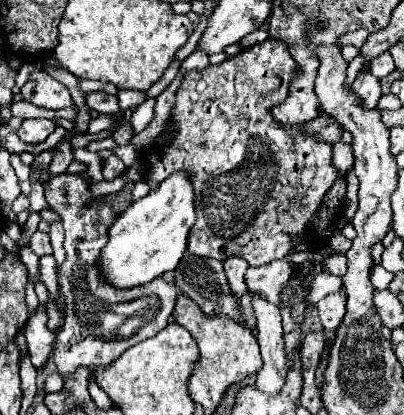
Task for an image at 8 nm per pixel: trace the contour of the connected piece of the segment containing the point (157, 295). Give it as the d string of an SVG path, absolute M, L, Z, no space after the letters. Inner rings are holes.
M31 163L31 177L35 177L35 181L41 183L49 209L61 217L63 227L65 227L65 255L67 257L63 265L57 267L57 283L61 287L61 293L65 295L65 323L63 323L63 333L59 331L55 339L55 355L53 355L55 367L61 377L71 377L79 367L87 367L89 371L95 371L97 367L107 367L125 349L147 339L155 331L153 329L155 321L159 323L159 329L161 329L161 321L163 321L163 327L167 325L167 319L173 313L179 289L175 287L175 283L167 283L165 279L163 279L163 289L159 281L151 281L135 289L115 289L111 283L107 283L105 277L99 277L95 261L101 255L101 249L105 247L107 237L109 237L109 227L115 223L119 213L109 203L103 203L101 199L91 197L89 185L81 179L81 175L55 175L53 177L49 173L49 167L35 167L35 163ZM135 299L147 299L149 303L141 311L143 317L141 317L139 327L129 337L117 337L111 331L103 331L101 313L111 311L111 307L117 303L127 303ZM97 309L99 309L99 325L97 325ZM97 333L109 333L109 339L99 337Z

